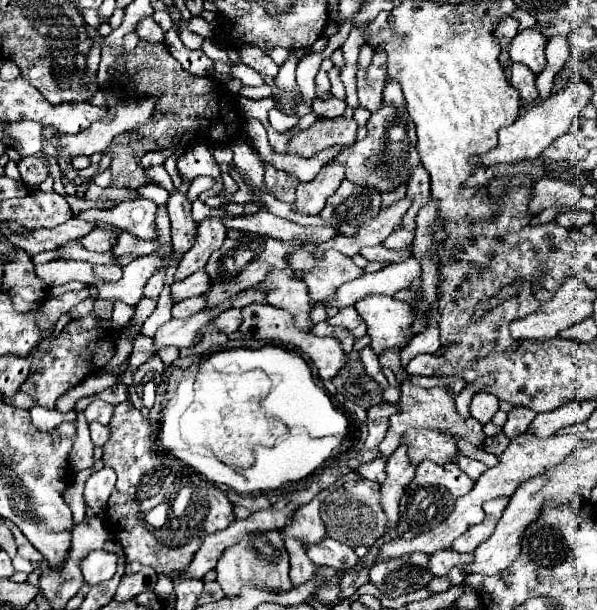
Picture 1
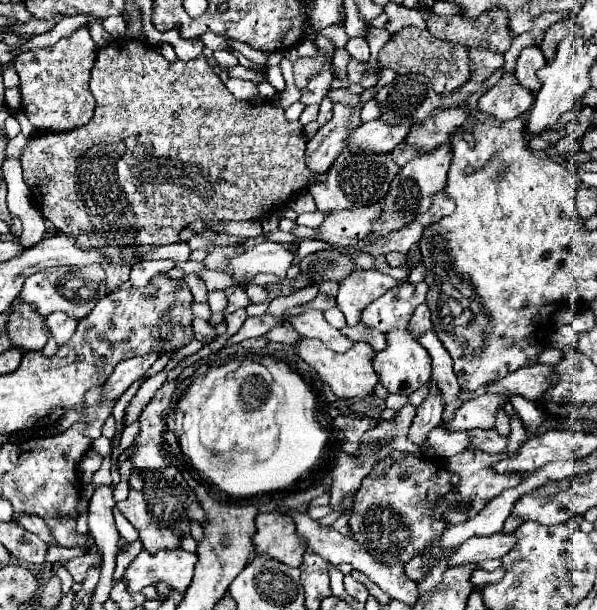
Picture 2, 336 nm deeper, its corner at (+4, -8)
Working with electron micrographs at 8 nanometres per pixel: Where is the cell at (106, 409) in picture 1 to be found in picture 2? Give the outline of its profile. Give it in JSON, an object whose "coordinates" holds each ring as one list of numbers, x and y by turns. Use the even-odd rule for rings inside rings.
{"coordinates":[[98,437,98,439,94,439,92,443,94,443,94,445,92,445,92,449,94,449,100,457,108,457,108,455,112,453,110,439,106,439,106,437]]}

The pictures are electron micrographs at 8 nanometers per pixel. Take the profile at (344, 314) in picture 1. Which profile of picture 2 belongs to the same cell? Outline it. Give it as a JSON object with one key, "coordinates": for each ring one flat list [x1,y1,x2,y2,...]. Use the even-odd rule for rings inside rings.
{"coordinates":[[402,283,390,289,380,299,372,301,360,317,360,323,372,327,376,331,392,331,392,329,406,329,414,309,424,303,428,285,422,283]]}

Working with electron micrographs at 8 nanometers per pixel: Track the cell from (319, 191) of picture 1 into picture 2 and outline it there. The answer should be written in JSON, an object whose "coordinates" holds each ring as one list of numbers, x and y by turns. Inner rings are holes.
{"coordinates":[[368,121,350,135,350,151,352,153,390,153,398,143,404,141,410,123,402,123,400,127,390,127,384,121]]}

